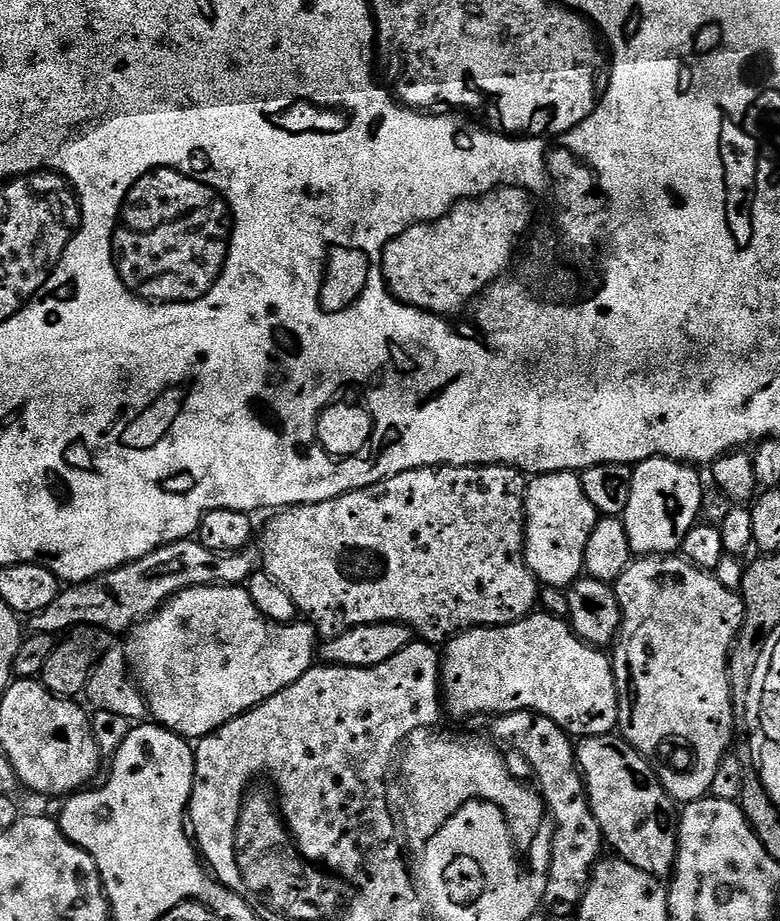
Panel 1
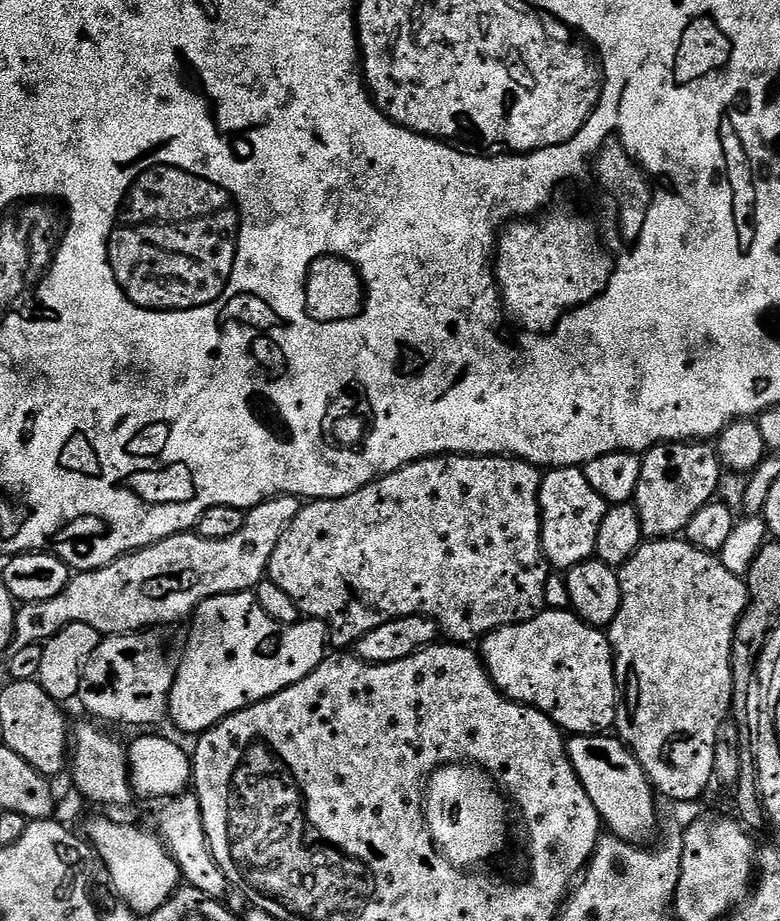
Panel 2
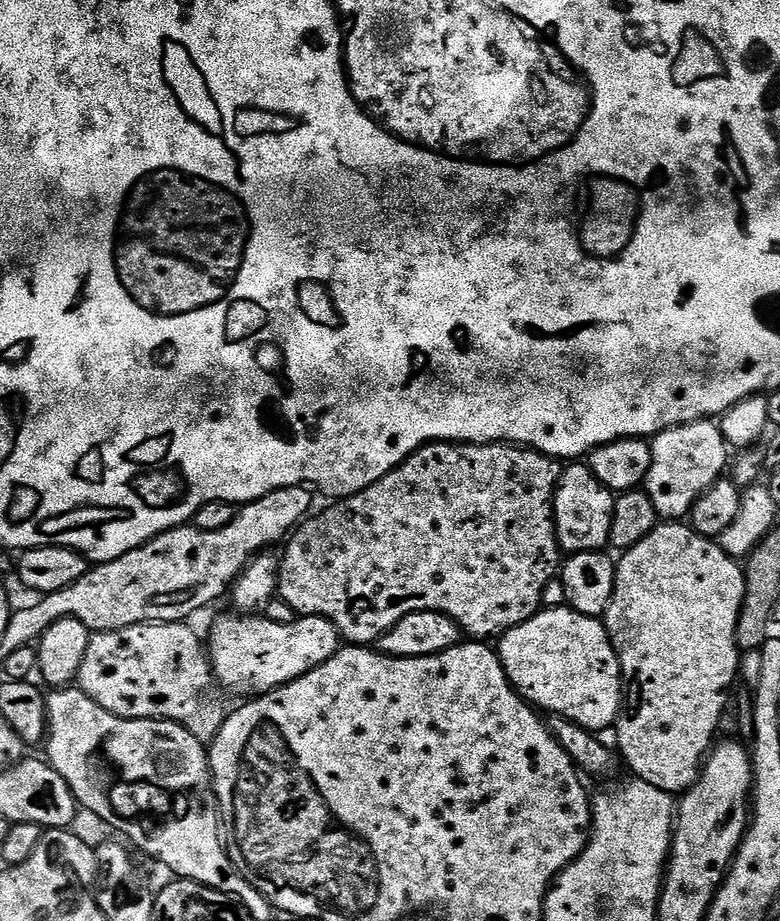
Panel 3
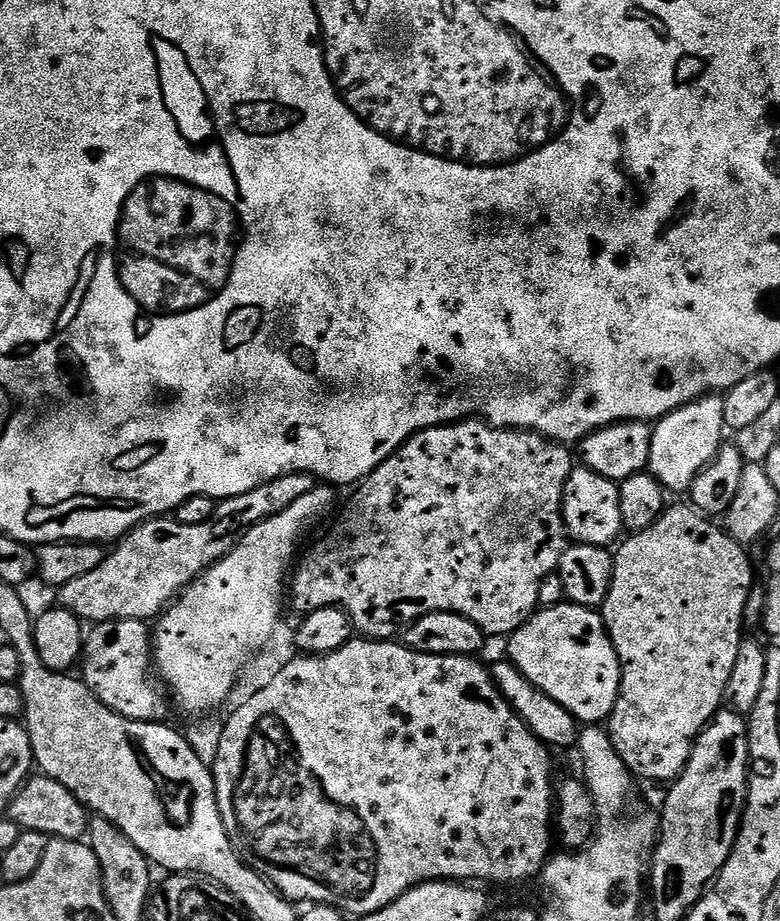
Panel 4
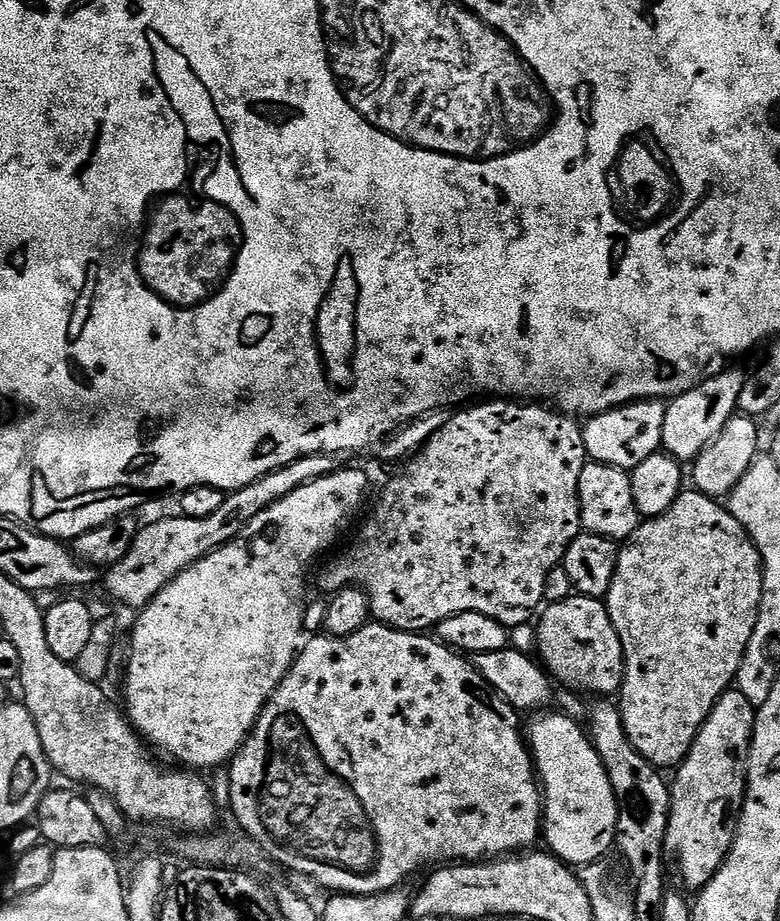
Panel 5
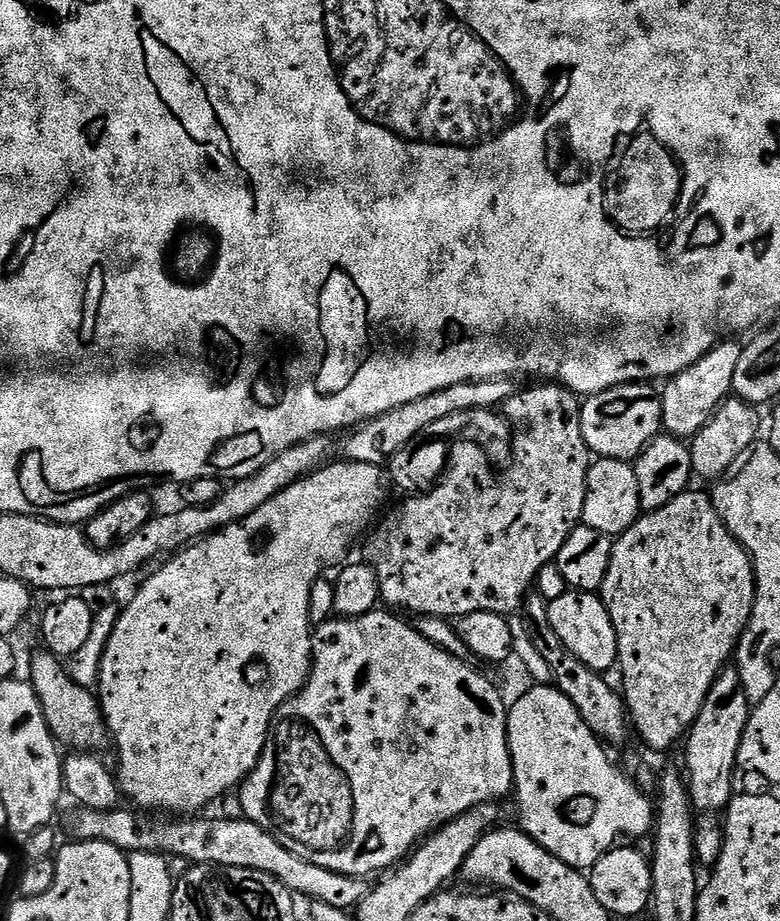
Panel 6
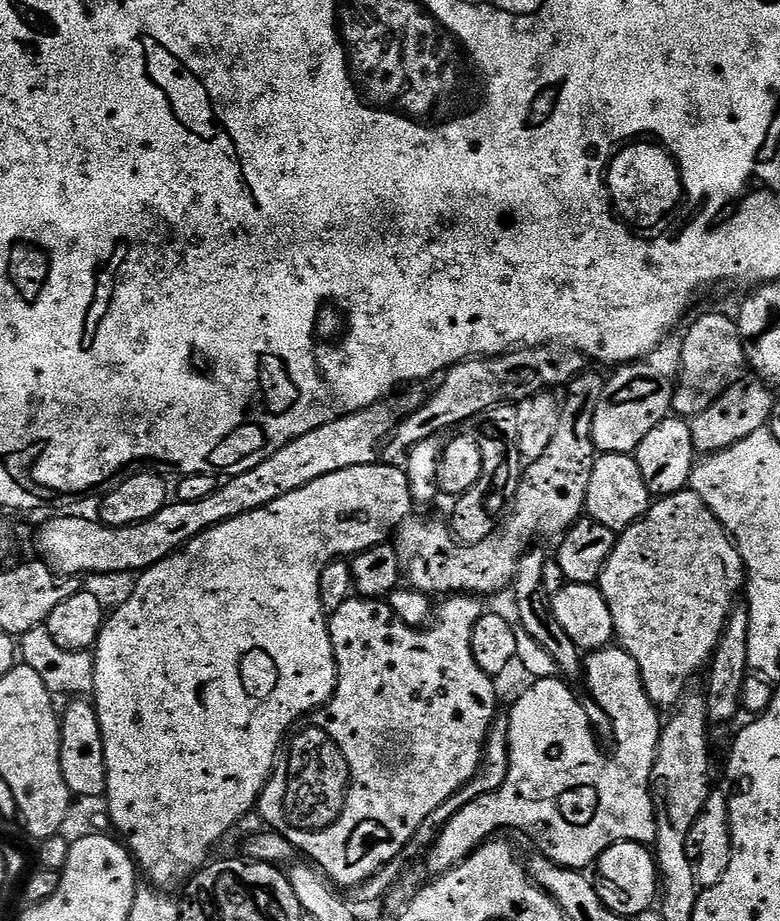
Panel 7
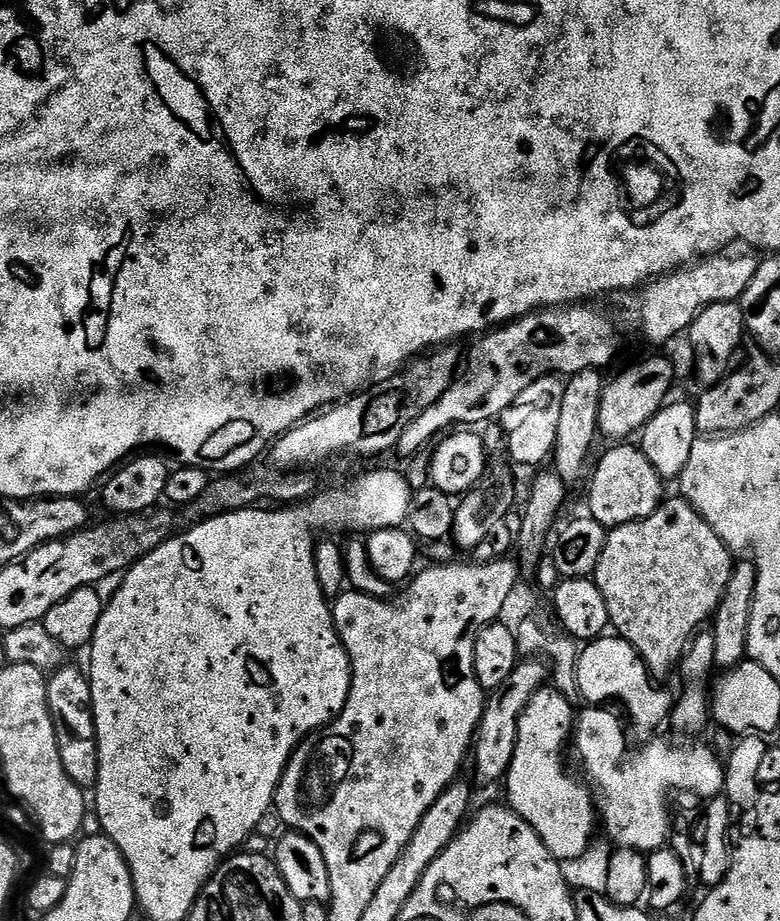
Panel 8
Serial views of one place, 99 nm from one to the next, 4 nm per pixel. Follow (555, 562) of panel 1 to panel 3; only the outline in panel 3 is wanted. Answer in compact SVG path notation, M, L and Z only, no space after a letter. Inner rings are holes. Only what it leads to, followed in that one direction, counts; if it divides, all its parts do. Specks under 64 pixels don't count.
M569 463L560 473L552 497L552 517L556 520L556 540L561 549L568 554L607 549L615 505L616 496L594 478L587 463Z

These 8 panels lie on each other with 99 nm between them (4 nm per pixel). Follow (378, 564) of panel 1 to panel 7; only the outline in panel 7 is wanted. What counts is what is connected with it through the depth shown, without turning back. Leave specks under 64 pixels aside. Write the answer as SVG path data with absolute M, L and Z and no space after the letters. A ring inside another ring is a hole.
M581 374L572 381L568 397L560 405L560 425L546 452L523 469L510 515L492 536L480 544L465 546L454 538L447 523L423 520L413 515L394 536L394 547L400 559L401 573L413 589L429 598L447 598L453 594L475 594L489 598L495 592L511 589L518 562L543 536L556 536L568 531L585 511L586 490L597 458L592 437L594 410L600 397L601 377Z

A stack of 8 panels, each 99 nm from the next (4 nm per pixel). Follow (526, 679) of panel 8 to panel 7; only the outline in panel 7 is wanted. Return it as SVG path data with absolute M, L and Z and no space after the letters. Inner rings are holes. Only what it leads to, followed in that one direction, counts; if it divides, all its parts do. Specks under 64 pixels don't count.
M500 714L492 721L492 728L488 731L488 737L484 743L484 756L480 759L480 765L474 774L474 778L462 785L450 798L446 798L446 802L442 802L442 806L438 806L438 810L426 814L426 822L422 822L422 826L418 826L418 830L414 830L410 842L406 842L404 849L394 858L390 858L390 862L386 862L386 866L382 866L371 878L357 884L354 895L364 904L372 904L375 900L382 899L403 876L404 871L408 868L408 863L411 860L418 859L420 854L422 856L431 849L432 845L436 843L436 839L440 837L440 831L450 822L450 818L454 818L454 814L458 814L458 810L470 806L470 802L474 802L491 792L497 792L502 786L502 782L506 782L506 774L509 770L510 738L508 737L508 717Z

